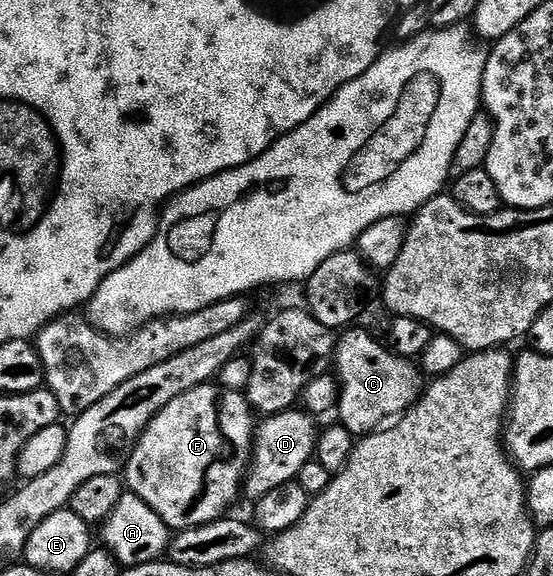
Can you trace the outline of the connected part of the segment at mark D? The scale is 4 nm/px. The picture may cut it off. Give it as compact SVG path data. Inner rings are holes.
M291 408L283 414L271 414L263 417L257 423L256 433L254 435L254 444L252 447L252 461L248 466L248 473L244 479L245 493L250 493L254 500L264 497L272 488L283 486L286 482L295 481L298 473L306 466L306 461L315 457L318 448L318 436L320 426L313 414L307 413L302 408Z

